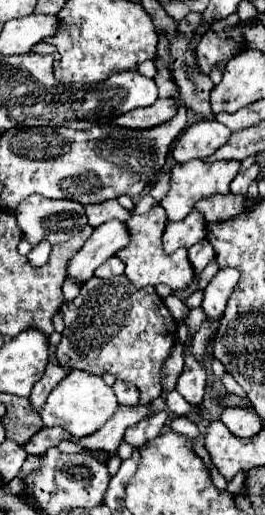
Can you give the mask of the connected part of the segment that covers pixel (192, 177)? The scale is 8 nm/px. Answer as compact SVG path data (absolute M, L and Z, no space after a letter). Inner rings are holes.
M192 159L188 163L180 163L172 169L172 179L170 179L170 189L160 201L160 205L166 209L166 219L168 221L182 221L194 207L196 201L216 195L216 193L228 193L230 181L236 177L240 163L236 161L214 161L214 163L204 163L200 159Z

